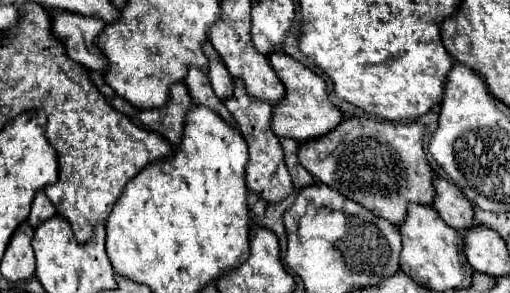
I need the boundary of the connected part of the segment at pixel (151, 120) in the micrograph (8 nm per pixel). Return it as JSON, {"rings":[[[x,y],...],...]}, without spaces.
{"rings":[[[177,84],[177,88],[173,88],[173,100],[169,104],[165,104],[165,108],[147,112],[147,118],[143,118],[147,124],[145,128],[161,134],[173,146],[181,146],[185,118],[187,118],[187,112],[191,110],[191,106],[193,106],[193,102],[191,102],[187,86]]]}

